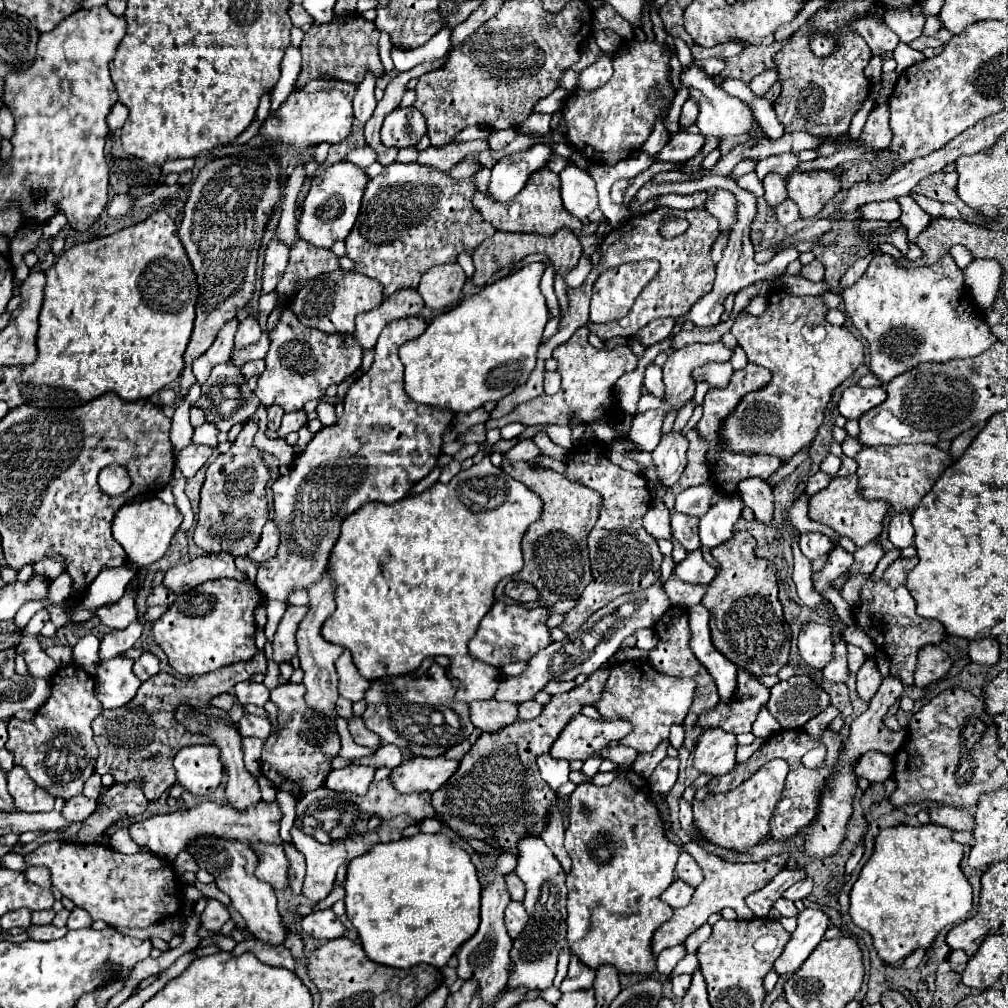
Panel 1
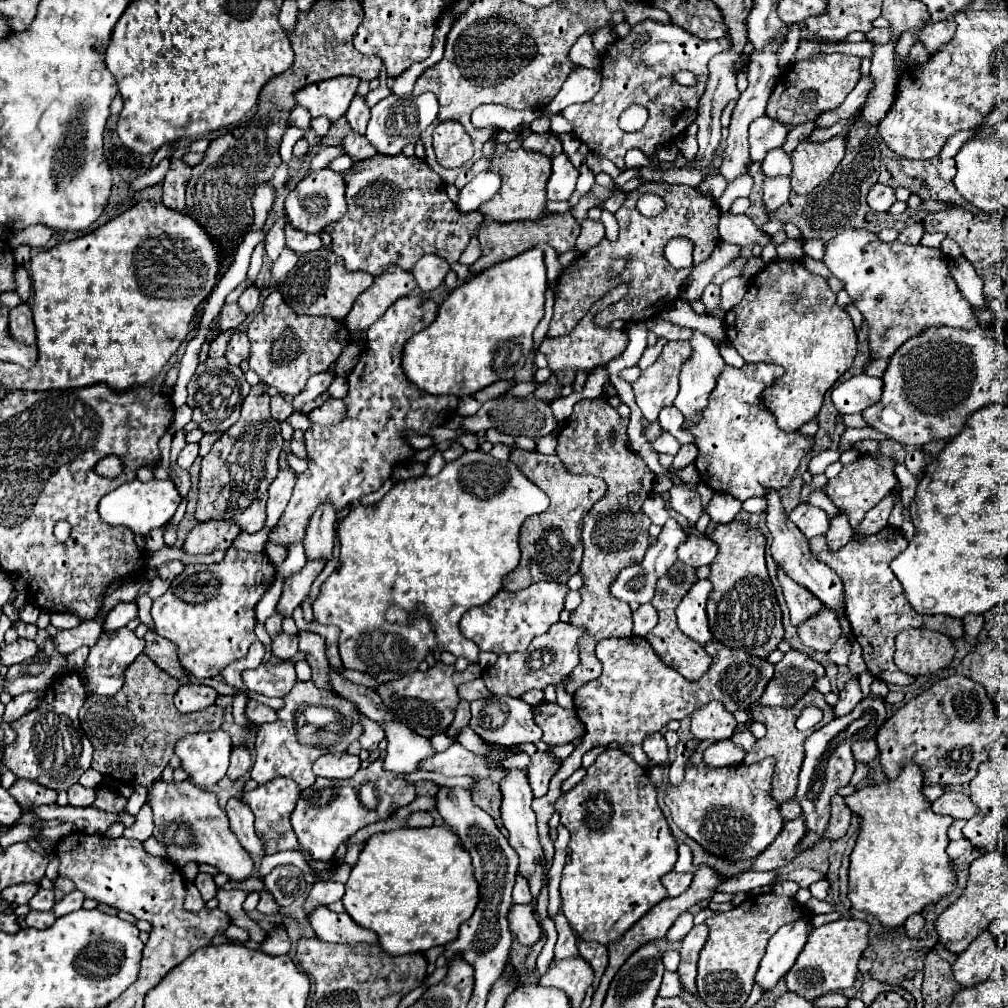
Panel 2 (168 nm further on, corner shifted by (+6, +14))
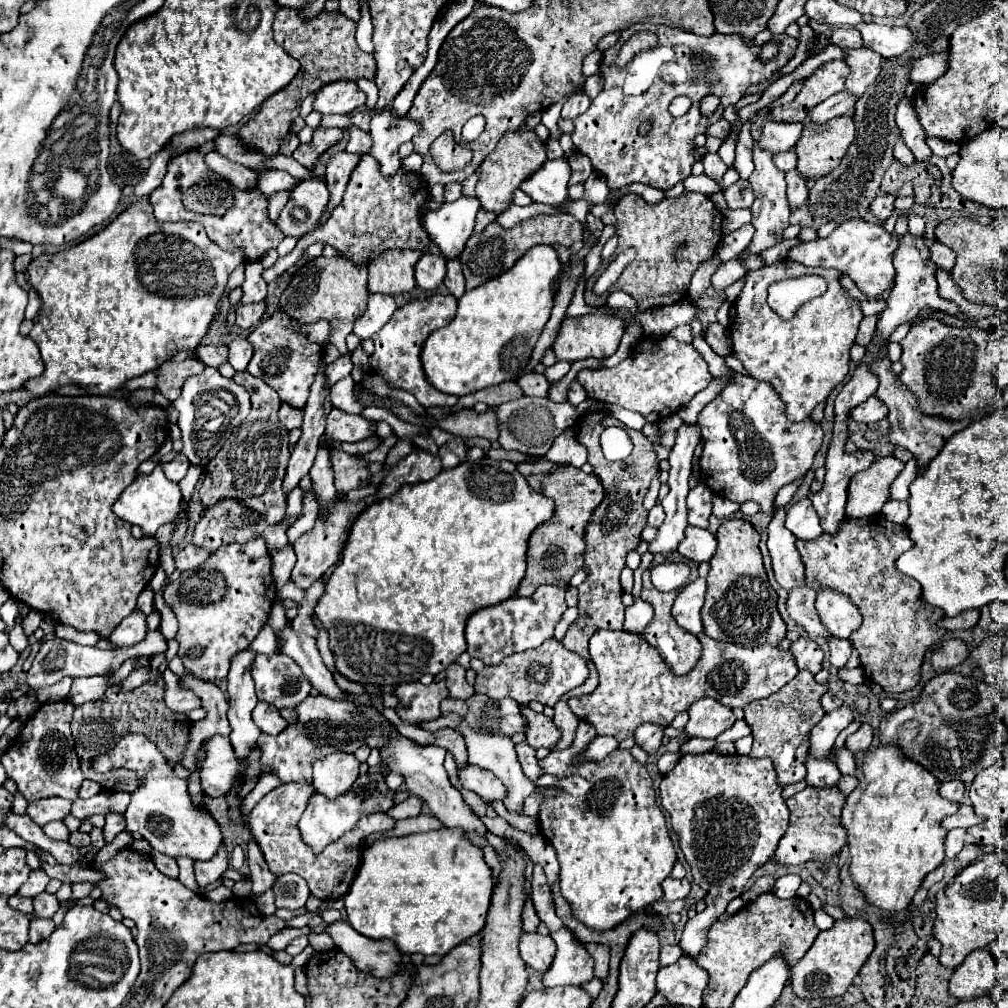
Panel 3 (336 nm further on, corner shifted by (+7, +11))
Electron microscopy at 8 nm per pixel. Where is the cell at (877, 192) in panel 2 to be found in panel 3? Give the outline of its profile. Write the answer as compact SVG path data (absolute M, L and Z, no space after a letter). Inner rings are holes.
M879 195L875 197L875 201L871 203L871 211L879 221L887 221L893 215L893 201L895 195Z

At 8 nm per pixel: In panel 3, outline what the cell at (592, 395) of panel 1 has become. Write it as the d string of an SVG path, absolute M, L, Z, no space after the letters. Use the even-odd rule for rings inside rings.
M595 309L593 313L581 315L581 317L569 317L563 321L563 327L555 339L553 351L557 355L557 361L581 361L587 357L597 357L597 359L605 359L611 357L621 341L623 335L623 317L607 313L605 309Z

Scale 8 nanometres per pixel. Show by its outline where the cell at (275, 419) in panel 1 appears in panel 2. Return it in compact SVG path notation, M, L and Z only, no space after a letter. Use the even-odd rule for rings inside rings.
M272 396L270 412L272 412L274 420L282 422L282 420L286 420L292 414L292 406L290 406L290 402L284 396Z

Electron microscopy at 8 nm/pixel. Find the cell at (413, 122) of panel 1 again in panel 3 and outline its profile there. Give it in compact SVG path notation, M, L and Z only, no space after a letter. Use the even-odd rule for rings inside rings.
M379 111L371 119L371 139L373 149L369 155L375 157L379 163L379 171L383 177L395 177L397 169L401 167L401 157L397 155L397 149L401 143L407 143L413 139L413 135L419 131L419 127L409 119L399 119L391 111Z

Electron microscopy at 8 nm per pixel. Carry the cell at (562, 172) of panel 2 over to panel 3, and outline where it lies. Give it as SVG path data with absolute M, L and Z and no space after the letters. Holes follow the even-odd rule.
M565 157L545 161L541 169L531 173L527 181L523 181L523 187L519 187L523 193L527 193L535 203L545 205L559 205L567 199L567 183L571 177L571 169Z

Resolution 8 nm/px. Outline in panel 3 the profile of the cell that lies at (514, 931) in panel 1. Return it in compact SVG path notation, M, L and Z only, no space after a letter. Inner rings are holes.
M523 933L519 941L521 959L535 971L545 973L551 967L551 961L555 957L555 943L549 935L539 933Z

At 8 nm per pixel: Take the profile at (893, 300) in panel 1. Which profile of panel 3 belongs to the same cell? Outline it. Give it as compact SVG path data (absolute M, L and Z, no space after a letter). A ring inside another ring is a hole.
M851 219L841 223L829 237L815 239L811 243L801 243L793 249L789 249L787 257L793 261L801 261L807 267L833 267L843 269L845 275L849 275L855 285L867 295L867 299L877 299L889 289L891 281L895 279L895 267L893 267L893 253L897 249L897 239L893 239L881 225L867 223L863 219Z

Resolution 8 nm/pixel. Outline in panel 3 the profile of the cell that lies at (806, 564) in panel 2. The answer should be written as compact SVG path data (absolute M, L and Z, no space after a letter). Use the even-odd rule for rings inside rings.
M831 589L817 593L817 613L833 637L849 637L861 625L859 609L843 595Z

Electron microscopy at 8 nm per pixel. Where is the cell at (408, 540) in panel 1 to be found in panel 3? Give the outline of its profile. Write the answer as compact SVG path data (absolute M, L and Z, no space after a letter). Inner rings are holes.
M483 457L483 459L475 461L475 463L463 461L461 465L457 465L453 469L441 471L431 481L415 483L413 487L403 485L395 495L369 505L357 517L357 521L353 523L351 535L349 535L347 545L343 549L343 559L341 559L339 567L331 573L331 577L327 581L327 591L325 591L325 595L319 599L319 603L315 607L315 617L323 623L323 627L329 633L329 647L331 647L331 651L335 655L337 671L345 679L361 683L361 685L375 683L375 685L383 685L383 687L397 687L401 683L419 681L421 675L425 675L425 673L437 675L447 665L455 663L455 659L467 649L465 637L463 637L465 621L477 609L497 605L497 603L501 603L501 601L505 601L505 599L509 599L509 597L513 597L517 593L517 587L519 587L521 579L525 577L525 567L527 567L525 553L527 553L529 535L535 531L535 527L539 523L549 521L553 517L553 513L555 513L555 503L549 497L539 495L529 487L527 479L517 471L517 465L513 465L509 461L493 461L489 457Z

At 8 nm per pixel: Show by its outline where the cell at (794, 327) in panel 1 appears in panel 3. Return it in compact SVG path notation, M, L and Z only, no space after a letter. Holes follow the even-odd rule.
M785 259L759 271L749 271L735 301L737 319L731 325L733 355L743 363L751 377L771 383L771 387L787 405L785 413L789 421L807 419L813 407L825 401L849 373L849 351L855 343L863 313L859 303L845 293L839 279L839 269L805 267L803 263ZM809 273L825 277L827 293L807 301L795 311L793 319L783 321L767 303L767 287L775 281L803 277Z

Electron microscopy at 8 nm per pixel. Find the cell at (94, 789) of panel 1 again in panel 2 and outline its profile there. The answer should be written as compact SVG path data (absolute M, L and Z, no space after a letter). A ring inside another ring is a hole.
M88 768L82 776L80 776L80 780L78 780L82 786L88 786L88 788L96 788L100 782L102 782L102 774L100 772L96 772L96 770L92 770L92 768Z

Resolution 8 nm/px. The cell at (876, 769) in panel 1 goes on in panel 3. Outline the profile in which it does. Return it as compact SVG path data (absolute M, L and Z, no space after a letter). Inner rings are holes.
M861 723L859 731L847 737L847 749L849 751L867 751L873 739L873 729L869 723Z

